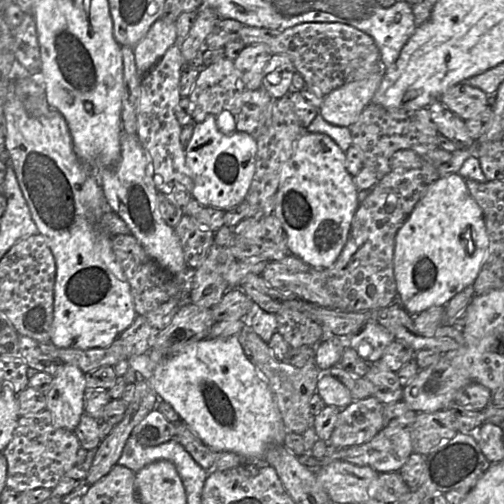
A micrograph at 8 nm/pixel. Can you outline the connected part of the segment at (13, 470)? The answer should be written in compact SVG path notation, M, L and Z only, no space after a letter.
M48 410L21 416L11 441L3 450L7 462L6 487L19 493L37 488L53 489L75 465L79 448L74 432L57 426Z

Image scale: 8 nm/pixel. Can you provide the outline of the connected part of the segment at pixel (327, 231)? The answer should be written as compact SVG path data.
M304 130L295 145L294 151L290 159L285 163L281 181L279 184L278 191L276 193L275 198L275 206L273 210L273 215L279 220L283 231L285 233L285 239L287 243L287 247L289 249L290 254L295 255L301 258L304 262L309 265L318 268L318 269L327 269L330 268L335 261L338 259L343 247L345 246L349 231L351 229L351 223L354 217L354 214L358 208L359 200L358 200L358 190L354 183L354 176L350 174L346 167L346 151L344 152L341 147L328 135L323 133L311 133Z

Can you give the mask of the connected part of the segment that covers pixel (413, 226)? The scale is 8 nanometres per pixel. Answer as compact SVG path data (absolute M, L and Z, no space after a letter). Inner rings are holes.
M459 173L439 178L415 205L395 237L394 275L401 305L412 316L432 306L445 306L466 287L472 286L486 262L488 249L483 211L471 196L466 180Z

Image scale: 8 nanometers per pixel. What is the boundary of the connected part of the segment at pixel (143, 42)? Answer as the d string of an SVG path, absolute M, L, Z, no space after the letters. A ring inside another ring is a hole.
M158 18L134 47L139 76L143 77L178 42L176 23Z

